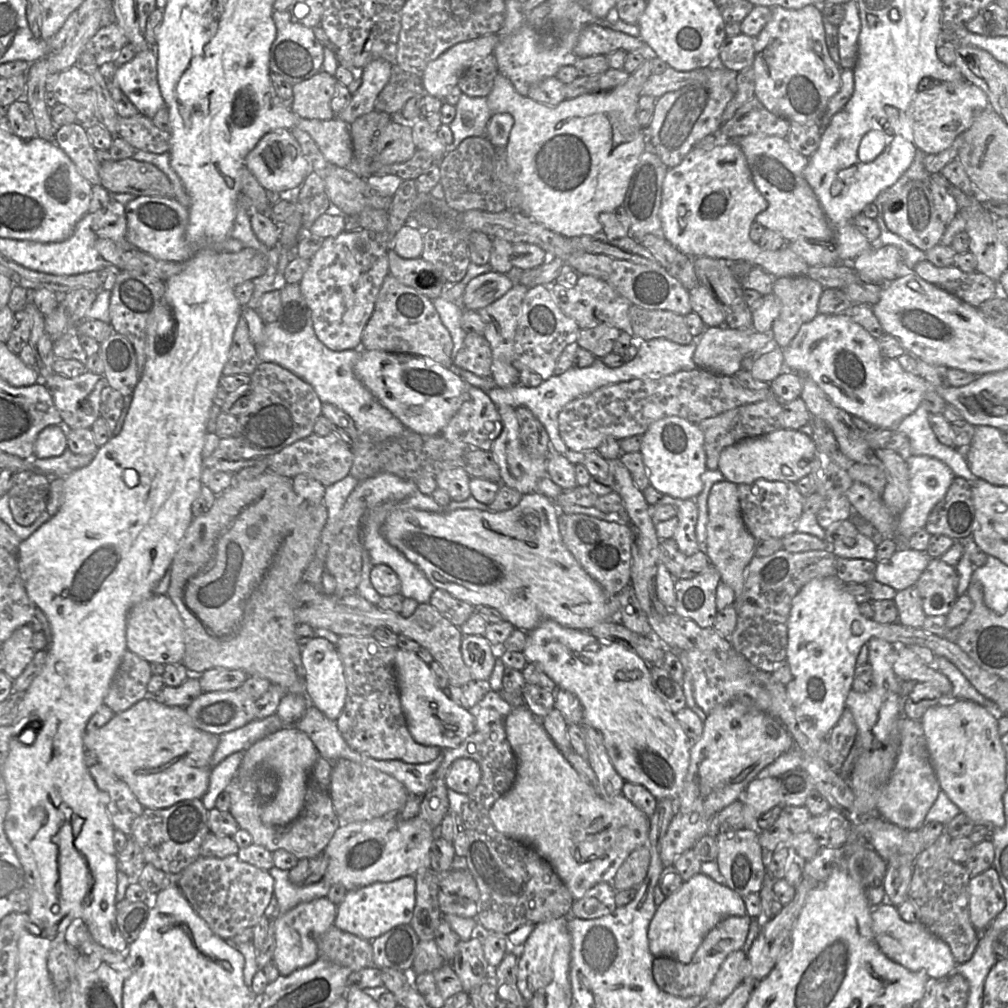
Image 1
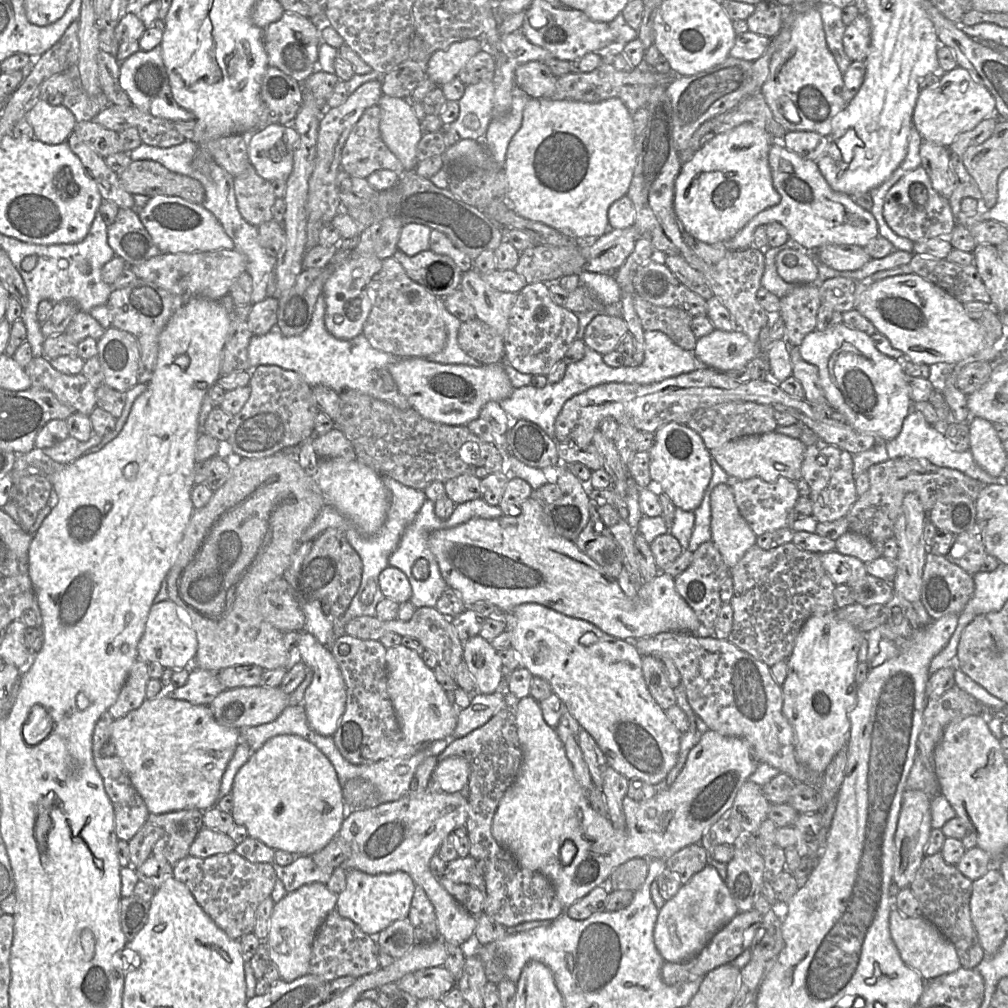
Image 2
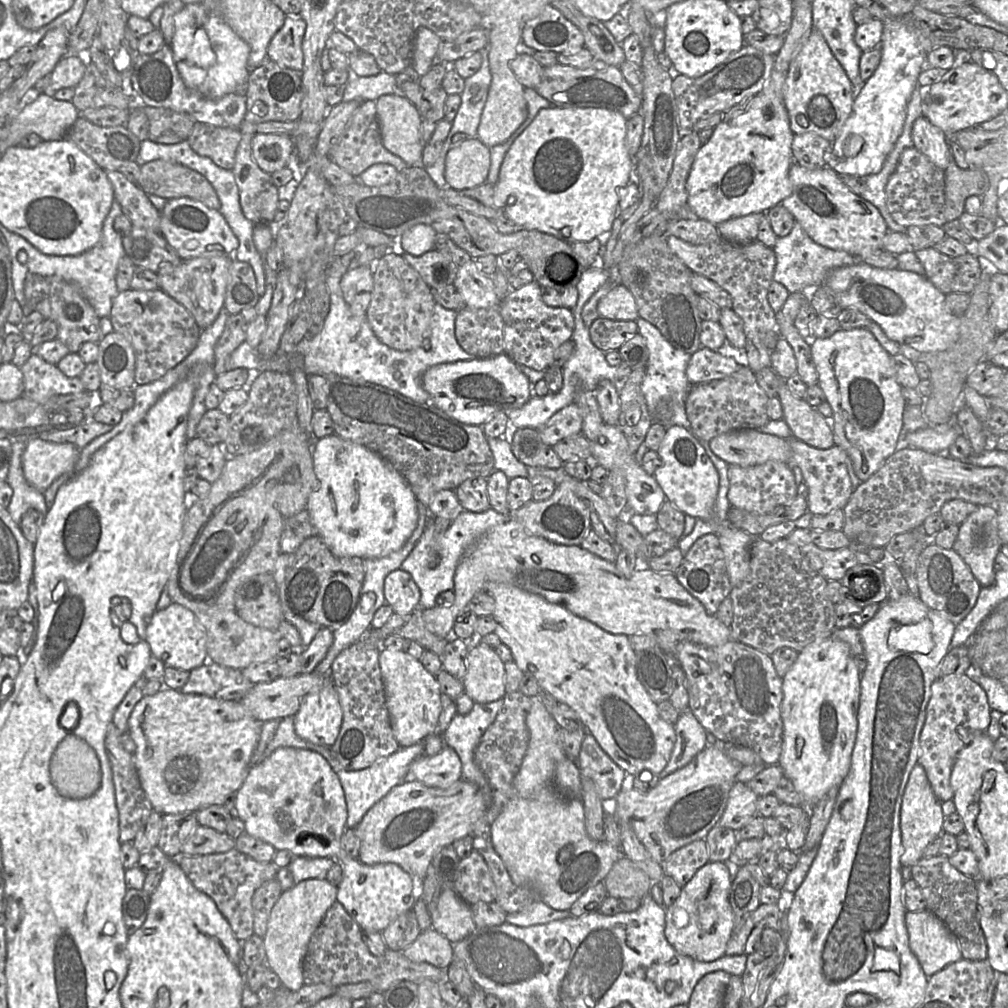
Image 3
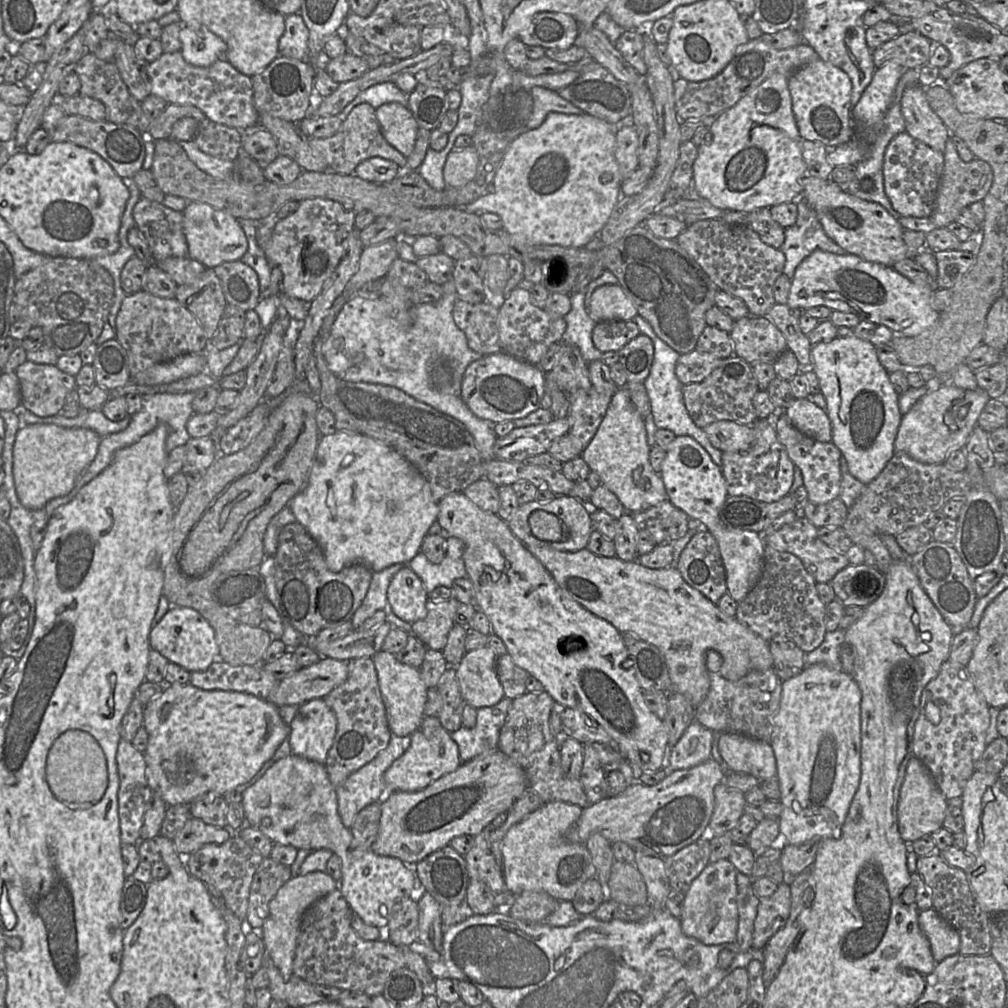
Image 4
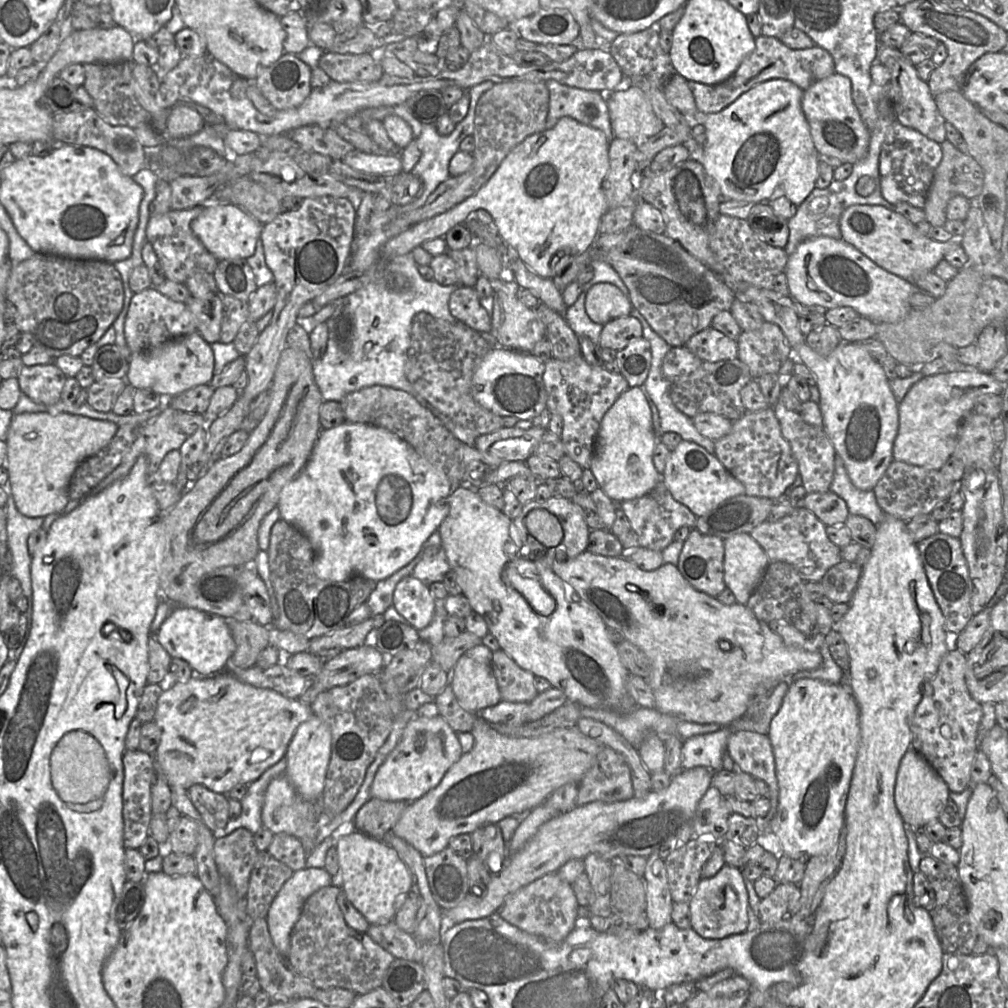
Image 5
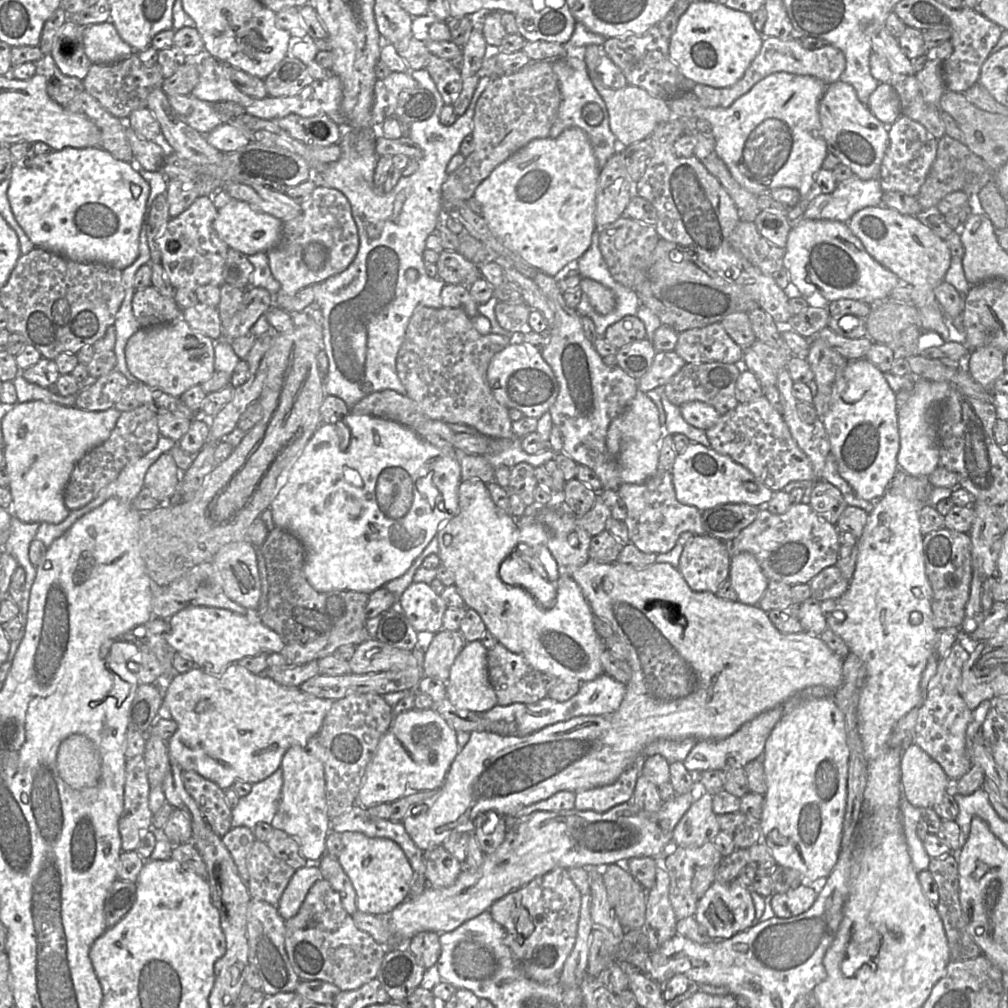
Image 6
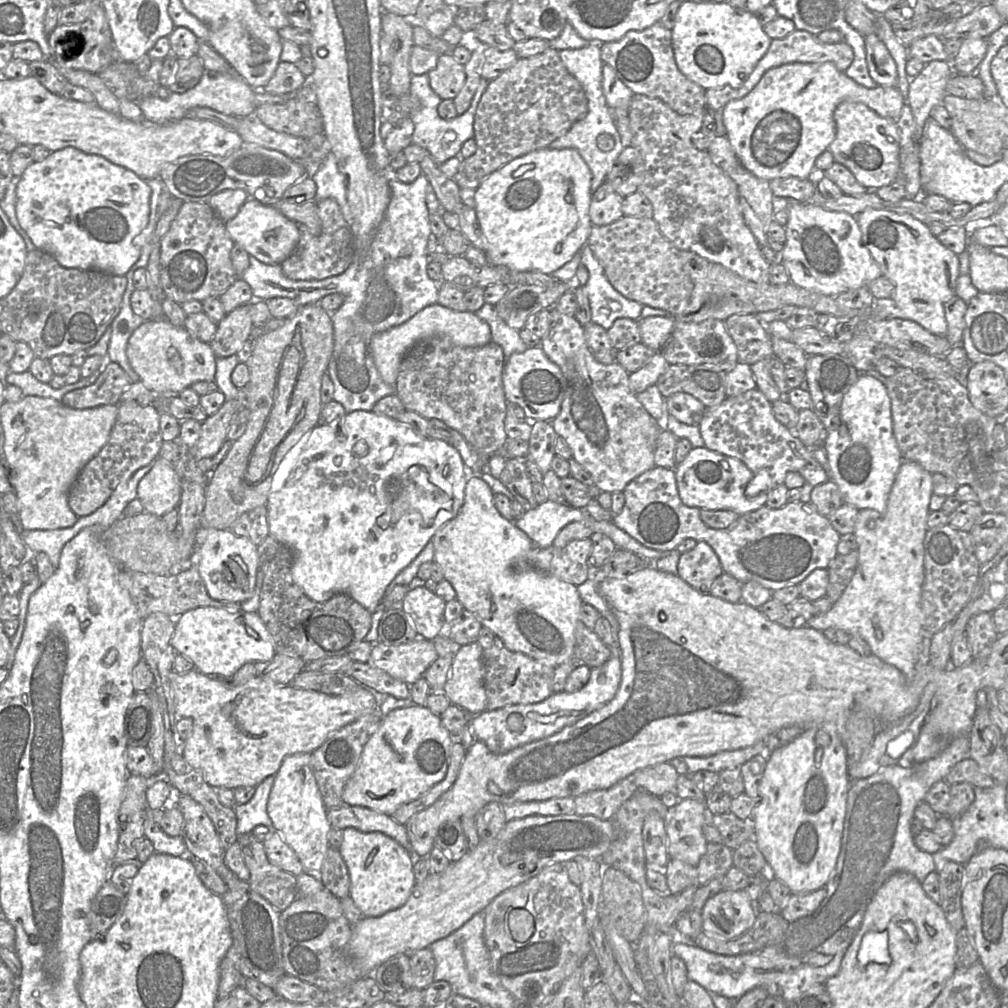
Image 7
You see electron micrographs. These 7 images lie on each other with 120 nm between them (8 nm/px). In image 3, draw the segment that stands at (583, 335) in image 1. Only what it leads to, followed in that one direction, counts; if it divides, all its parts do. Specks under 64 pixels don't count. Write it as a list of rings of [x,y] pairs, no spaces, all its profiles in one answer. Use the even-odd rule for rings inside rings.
[[[596,319],[589,328],[592,343],[603,352],[618,351],[631,337],[638,333],[635,321]]]

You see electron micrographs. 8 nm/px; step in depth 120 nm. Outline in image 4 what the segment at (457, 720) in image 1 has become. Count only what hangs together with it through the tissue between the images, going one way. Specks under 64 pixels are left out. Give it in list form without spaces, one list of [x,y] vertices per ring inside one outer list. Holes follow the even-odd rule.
[[[383,650],[373,656],[373,661],[391,733],[401,737],[411,735],[420,728],[425,716],[428,687],[421,678],[420,669],[399,662],[394,654]]]

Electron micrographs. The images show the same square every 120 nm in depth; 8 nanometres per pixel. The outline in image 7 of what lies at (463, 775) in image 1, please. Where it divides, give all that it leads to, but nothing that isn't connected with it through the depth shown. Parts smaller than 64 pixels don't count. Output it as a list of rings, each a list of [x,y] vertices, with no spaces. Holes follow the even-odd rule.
[[[408,706],[391,711],[383,717],[378,730],[365,744],[358,766],[344,787],[343,803],[391,816],[401,805],[418,799],[445,778],[454,740],[443,726],[440,716],[433,714],[426,706]]]

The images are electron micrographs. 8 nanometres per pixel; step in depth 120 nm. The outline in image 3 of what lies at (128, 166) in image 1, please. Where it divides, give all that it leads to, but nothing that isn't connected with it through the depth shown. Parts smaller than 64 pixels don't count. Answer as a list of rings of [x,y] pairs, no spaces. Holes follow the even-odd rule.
[[[157,159],[141,165],[137,185],[148,195],[167,200],[188,197],[218,211],[221,205],[207,178],[179,163]]]

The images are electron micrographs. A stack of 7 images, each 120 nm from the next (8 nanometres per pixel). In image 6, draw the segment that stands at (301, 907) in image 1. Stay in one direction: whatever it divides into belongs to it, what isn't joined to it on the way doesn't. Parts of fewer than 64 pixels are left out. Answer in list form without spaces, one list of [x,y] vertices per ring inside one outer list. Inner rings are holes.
[[[307,860],[305,867],[295,870],[277,905],[277,910],[285,921],[298,913],[309,889],[321,879],[323,876],[320,869],[307,866]]]

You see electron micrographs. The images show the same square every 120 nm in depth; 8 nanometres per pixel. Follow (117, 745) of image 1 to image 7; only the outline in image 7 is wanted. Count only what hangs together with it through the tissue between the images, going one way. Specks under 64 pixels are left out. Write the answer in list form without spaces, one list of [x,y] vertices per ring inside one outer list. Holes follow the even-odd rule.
[[[195,668],[185,674],[173,670],[170,684],[177,717],[193,720],[190,735],[180,743],[180,753],[214,789],[256,787],[268,776],[276,775],[285,758],[296,753],[312,753],[333,732],[377,711],[374,693],[364,686],[353,693],[333,696],[296,688],[291,684],[276,684],[256,676],[242,685],[227,687],[216,677],[207,676]]]

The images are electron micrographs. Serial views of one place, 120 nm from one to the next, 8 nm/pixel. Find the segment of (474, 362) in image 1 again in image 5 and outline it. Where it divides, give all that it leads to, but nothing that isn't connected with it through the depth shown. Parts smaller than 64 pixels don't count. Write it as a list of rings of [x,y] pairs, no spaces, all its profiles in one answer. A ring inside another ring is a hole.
[[[459,285],[449,298],[450,314],[479,333],[492,331],[492,319],[480,305],[474,287]]]

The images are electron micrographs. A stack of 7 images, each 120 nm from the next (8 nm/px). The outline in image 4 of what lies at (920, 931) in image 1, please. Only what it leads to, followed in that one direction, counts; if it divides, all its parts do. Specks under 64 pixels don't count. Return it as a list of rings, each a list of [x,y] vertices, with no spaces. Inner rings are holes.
[[[934,908],[919,912],[918,924],[930,943],[936,963],[959,953],[960,935]]]

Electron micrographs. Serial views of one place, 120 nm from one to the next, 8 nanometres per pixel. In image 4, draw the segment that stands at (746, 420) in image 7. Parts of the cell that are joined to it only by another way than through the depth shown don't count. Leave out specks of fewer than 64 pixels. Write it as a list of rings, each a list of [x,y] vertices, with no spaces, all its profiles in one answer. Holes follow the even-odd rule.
[[[757,419],[753,424],[754,444],[744,452],[722,452],[722,474],[728,496],[747,496],[757,501],[772,503],[789,494],[795,465],[777,437],[771,419]]]

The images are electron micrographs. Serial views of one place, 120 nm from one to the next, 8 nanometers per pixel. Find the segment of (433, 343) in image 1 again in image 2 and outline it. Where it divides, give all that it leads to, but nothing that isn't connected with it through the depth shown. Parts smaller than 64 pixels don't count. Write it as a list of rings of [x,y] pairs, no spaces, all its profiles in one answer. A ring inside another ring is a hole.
[[[393,256],[382,260],[375,300],[363,334],[374,349],[399,359],[426,358],[441,352],[447,343],[447,330],[438,310],[437,297],[414,282]]]

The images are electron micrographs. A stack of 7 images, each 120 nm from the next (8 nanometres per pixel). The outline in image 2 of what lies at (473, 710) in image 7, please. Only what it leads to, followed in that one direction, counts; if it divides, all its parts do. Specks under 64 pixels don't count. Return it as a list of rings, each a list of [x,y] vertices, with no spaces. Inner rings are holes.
[[[479,634],[463,645],[463,659],[481,694],[493,694],[505,686],[505,667],[498,651]]]

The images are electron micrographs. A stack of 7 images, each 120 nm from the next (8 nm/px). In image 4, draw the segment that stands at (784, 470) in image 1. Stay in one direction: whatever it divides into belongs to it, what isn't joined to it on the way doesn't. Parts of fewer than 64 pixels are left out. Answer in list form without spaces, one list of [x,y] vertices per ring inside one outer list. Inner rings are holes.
[[[723,420],[702,429],[711,444],[721,452],[744,452],[754,444],[753,425]]]

